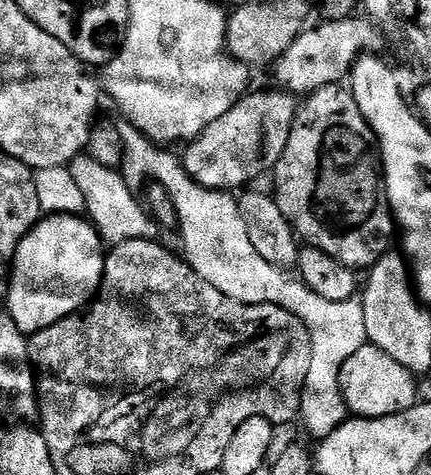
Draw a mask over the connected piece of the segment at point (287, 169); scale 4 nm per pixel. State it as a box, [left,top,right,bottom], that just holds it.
[272,85,395,272]

